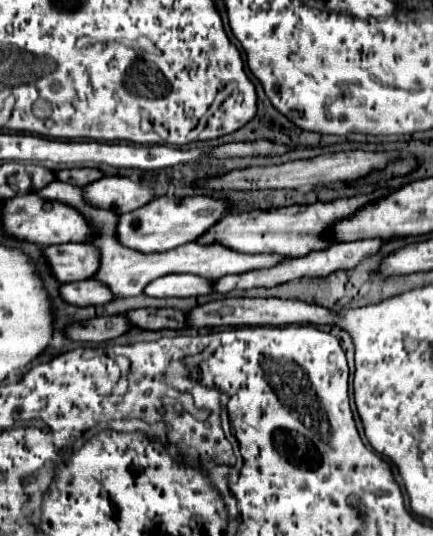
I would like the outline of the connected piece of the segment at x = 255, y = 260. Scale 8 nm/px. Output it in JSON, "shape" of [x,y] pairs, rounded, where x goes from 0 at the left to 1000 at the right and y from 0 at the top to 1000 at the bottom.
{"shape":[[[118,340],[113,347],[104,347],[95,358],[85,358],[95,369],[109,373],[136,373],[145,381],[159,381],[169,388],[178,388],[196,407],[206,407],[210,418],[219,418],[219,444],[210,448],[215,459],[224,459],[233,466],[233,500],[229,511],[219,515],[219,522],[242,526],[275,556],[279,552],[321,552],[330,549],[330,537],[353,526],[358,519],[372,519],[381,511],[455,511],[469,519],[515,519],[529,511],[566,511],[566,504],[612,504],[612,500],[630,500],[640,496],[640,489],[658,485],[663,478],[649,474],[557,474],[543,466],[529,466],[510,455],[427,455],[372,474],[316,474],[316,466],[289,466],[289,459],[279,459],[279,451],[270,451],[270,399],[261,399],[261,392],[224,392],[219,384],[206,384],[192,369],[192,351],[155,343],[155,340]]]}

